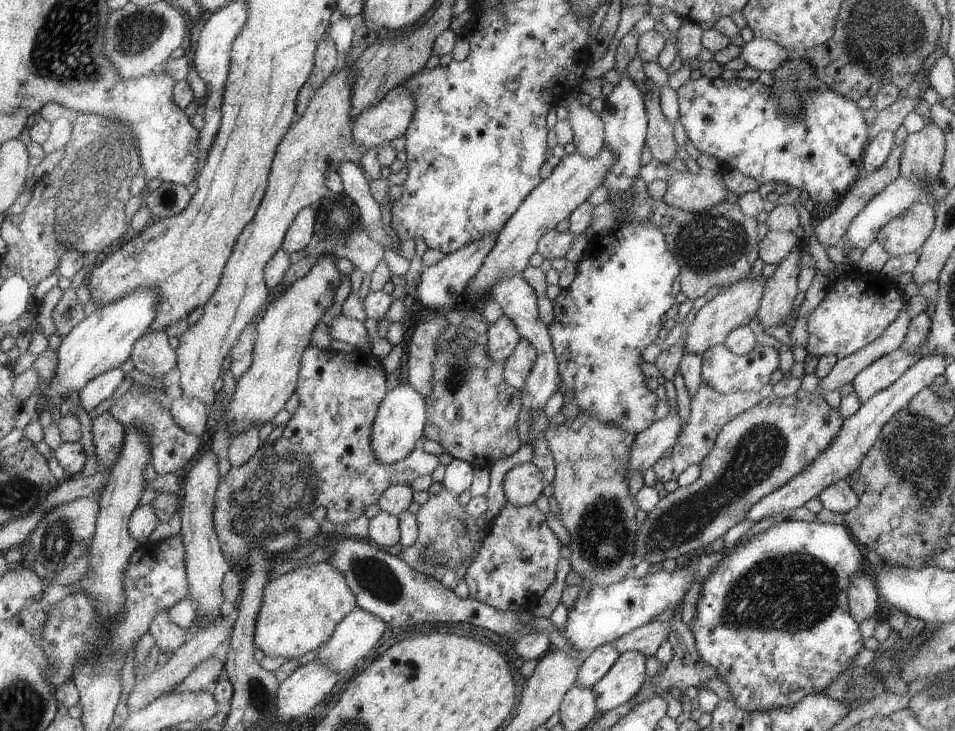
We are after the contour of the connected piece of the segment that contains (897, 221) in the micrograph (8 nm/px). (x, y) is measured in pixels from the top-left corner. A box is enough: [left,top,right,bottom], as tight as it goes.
[877,205,936,257]

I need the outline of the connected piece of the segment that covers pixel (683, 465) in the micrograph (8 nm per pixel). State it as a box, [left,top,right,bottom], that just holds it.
[654,382,762,483]

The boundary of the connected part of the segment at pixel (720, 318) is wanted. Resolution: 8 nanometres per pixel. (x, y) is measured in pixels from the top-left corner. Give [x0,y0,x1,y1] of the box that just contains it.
[684,273,767,356]

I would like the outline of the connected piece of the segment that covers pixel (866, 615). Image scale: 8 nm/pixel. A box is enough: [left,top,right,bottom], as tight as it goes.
[849,574,878,622]

